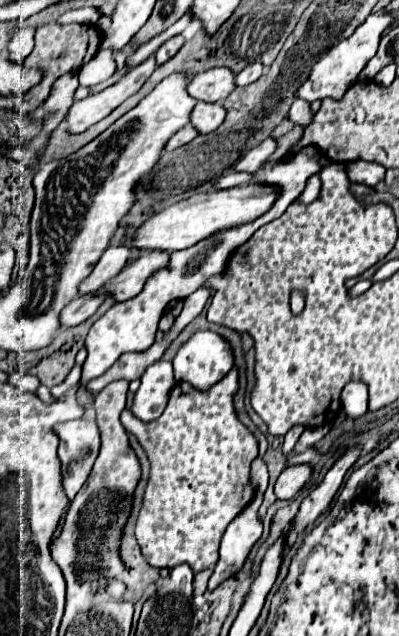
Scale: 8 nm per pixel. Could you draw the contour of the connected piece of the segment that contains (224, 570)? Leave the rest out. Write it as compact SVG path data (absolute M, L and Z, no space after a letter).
M255 492L253 500L240 514L234 517L232 523L228 525L228 529L226 529L226 533L224 533L224 537L222 537L222 543L220 543L220 559L218 559L216 567L214 567L214 573L212 573L210 583L208 583L208 589L210 589L210 591L214 591L214 589L216 589L220 583L224 583L226 579L234 577L234 571L240 571L240 569L244 567L250 549L252 549L254 543L262 537L262 519L258 516L258 509L263 501L263 496L264 493L260 495L260 493Z

